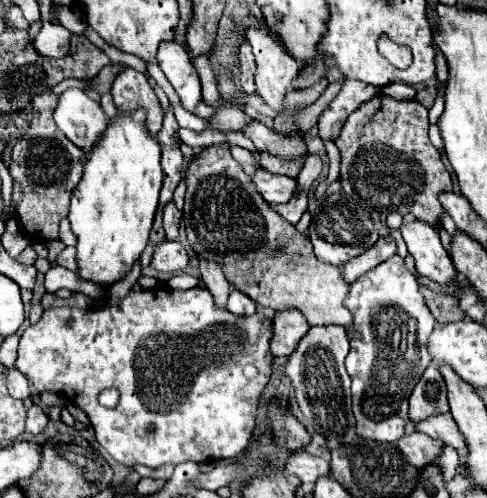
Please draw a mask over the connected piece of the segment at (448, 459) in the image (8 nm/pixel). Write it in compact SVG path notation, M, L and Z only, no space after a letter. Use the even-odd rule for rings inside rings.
M446 446L440 460L440 474L444 476L444 482L450 482L456 476L456 468L458 468L458 452L452 446Z

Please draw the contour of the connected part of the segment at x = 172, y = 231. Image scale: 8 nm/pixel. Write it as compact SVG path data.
M170 202L170 204L164 208L164 230L166 230L166 240L176 240L180 218L182 218L180 210L174 206L174 202Z

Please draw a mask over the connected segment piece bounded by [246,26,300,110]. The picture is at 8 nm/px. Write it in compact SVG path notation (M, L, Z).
M248 26L246 42L256 56L256 90L270 108L280 110L286 88L300 74L300 64L292 60L264 28Z

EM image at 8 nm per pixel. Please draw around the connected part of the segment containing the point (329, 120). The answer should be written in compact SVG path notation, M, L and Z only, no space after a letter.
M346 80L336 94L336 98L326 106L322 116L318 118L318 134L322 140L334 140L336 134L340 134L340 128L344 126L344 120L360 108L362 102L372 100L378 94L378 88L356 82L356 80Z

